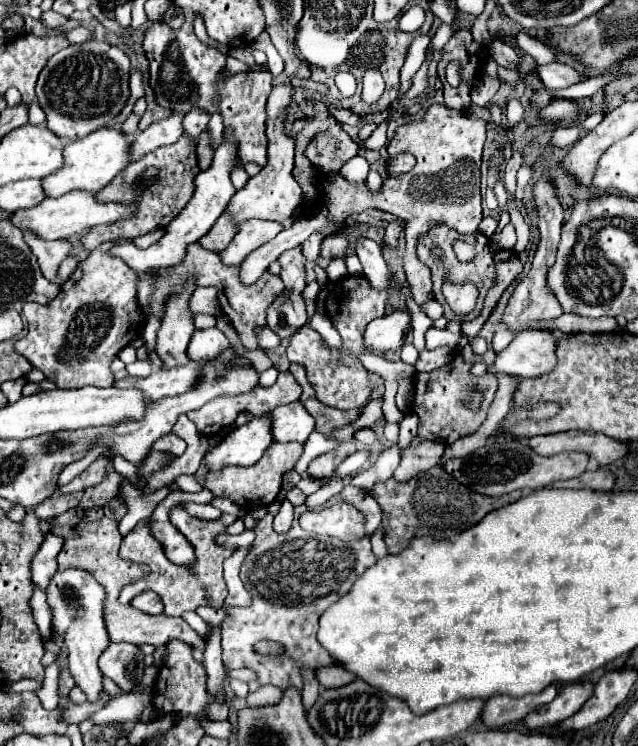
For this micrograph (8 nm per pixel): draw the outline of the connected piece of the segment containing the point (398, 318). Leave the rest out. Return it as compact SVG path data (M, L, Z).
M392 310L378 320L372 320L364 332L364 344L378 354L396 352L402 348L406 338L406 326L410 324L408 310Z

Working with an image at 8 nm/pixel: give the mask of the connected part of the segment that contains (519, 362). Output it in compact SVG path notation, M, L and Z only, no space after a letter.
M522 330L502 352L496 354L496 362L488 368L488 372L504 372L518 378L542 376L554 368L556 346L558 346L558 338L550 330Z

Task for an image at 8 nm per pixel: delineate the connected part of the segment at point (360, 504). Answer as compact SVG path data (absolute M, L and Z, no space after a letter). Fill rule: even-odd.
M344 486L344 490L332 497L323 507L334 505L336 500L356 506L356 510L364 516L366 536L360 538L358 542L342 542L338 538L328 538L328 536L312 536L310 538L310 534L306 530L302 530L300 524L298 524L300 514L308 510L305 504L296 508L296 518L294 518L294 524L292 524L288 534L276 534L272 530L272 514L266 514L258 522L258 526L254 528L254 532L256 532L256 540L252 542L254 548L246 556L246 560L242 564L242 570L240 570L240 578L242 578L246 590L252 594L252 604L244 606L244 608L236 608L236 606L226 608L228 618L224 620L224 626L222 626L222 650L224 650L222 658L224 658L224 666L228 666L228 668L244 668L244 666L248 666L248 668L258 672L258 682L260 684L272 684L272 686L278 686L282 690L286 686L294 686L294 688L298 688L302 692L302 686L304 686L302 670L304 668L318 670L322 666L334 664L334 658L330 658L330 652L326 648L322 648L322 644L318 644L318 640L316 640L318 618L322 616L322 612L326 608L330 608L330 604L334 604L340 596L344 596L352 588L352 584L356 582L356 578L360 574L364 574L370 566L374 566L376 556L374 556L372 546L370 546L370 534L378 528L378 524L382 520L382 508L374 500L374 496L370 492L366 492L366 490L360 490L360 488L354 488L354 486ZM258 640L280 642L280 644L284 644L286 652L280 658L258 656L252 650L252 644L256 644Z

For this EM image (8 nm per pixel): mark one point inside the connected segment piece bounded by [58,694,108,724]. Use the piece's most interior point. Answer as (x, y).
(71, 712)

